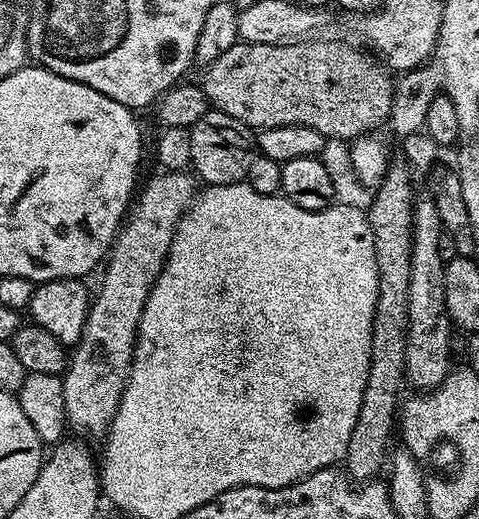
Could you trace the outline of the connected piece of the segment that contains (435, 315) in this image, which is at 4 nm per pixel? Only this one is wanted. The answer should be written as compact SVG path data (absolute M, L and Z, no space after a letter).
M415 199L414 202L414 234L412 236L412 266L408 278L408 346L404 346L404 362L406 363L406 380L414 390L431 390L441 386L452 371L450 364L450 332L452 325L450 315L444 302L444 270L446 260L440 250L440 238L444 234L439 211L434 199Z

